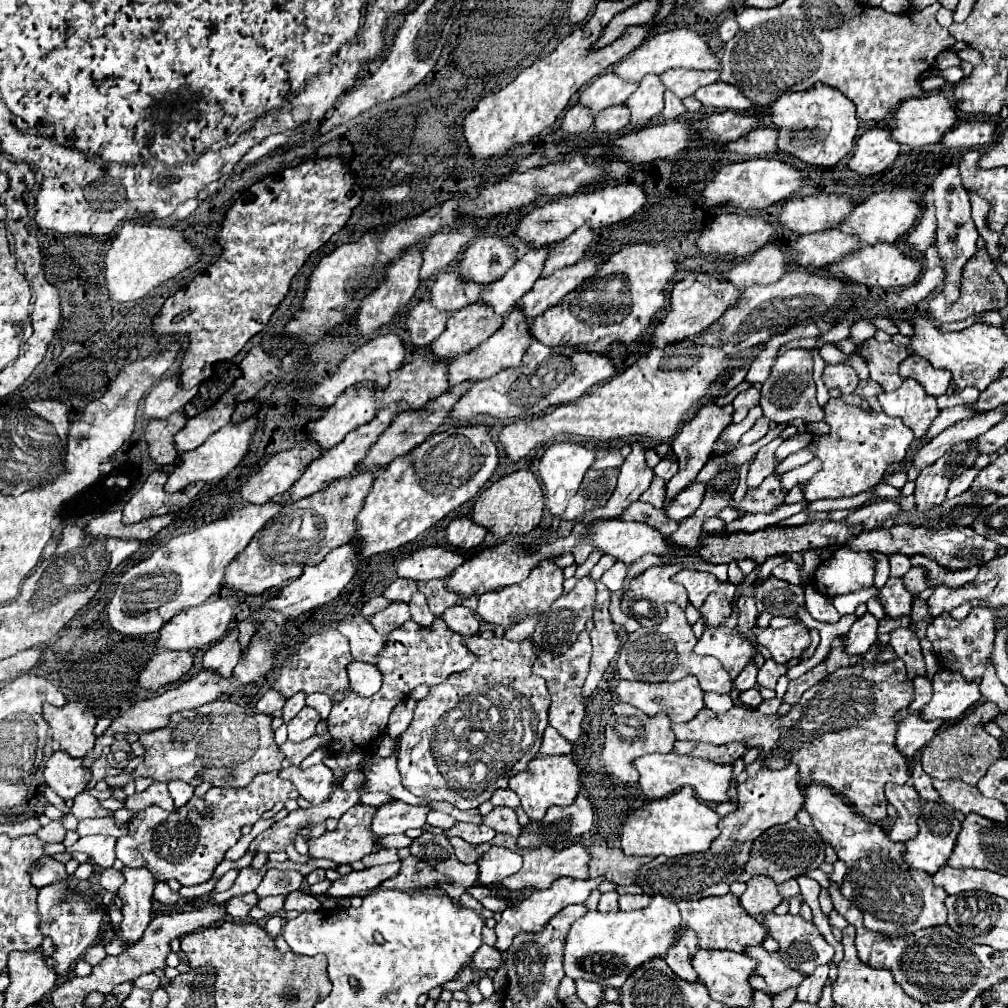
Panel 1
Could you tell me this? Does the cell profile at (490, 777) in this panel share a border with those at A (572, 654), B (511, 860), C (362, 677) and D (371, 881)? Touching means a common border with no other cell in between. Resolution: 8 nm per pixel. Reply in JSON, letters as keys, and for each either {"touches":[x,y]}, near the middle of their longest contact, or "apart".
{"A":{"touches":[546,687]},"B":"apart","C":"apart","D":"apart"}

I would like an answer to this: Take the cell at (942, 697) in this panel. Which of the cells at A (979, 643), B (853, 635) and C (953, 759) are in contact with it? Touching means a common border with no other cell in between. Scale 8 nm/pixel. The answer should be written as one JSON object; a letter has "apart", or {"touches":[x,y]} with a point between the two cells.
{"A":{"touches":[959,672]},"B":"apart","C":{"touches":[965,713]}}

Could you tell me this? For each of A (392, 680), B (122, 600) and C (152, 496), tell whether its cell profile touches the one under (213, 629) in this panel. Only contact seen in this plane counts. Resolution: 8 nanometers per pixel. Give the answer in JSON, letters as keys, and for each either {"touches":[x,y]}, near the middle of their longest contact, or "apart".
{"A":"apart","B":{"touches":[183,610]},"C":"apart"}

